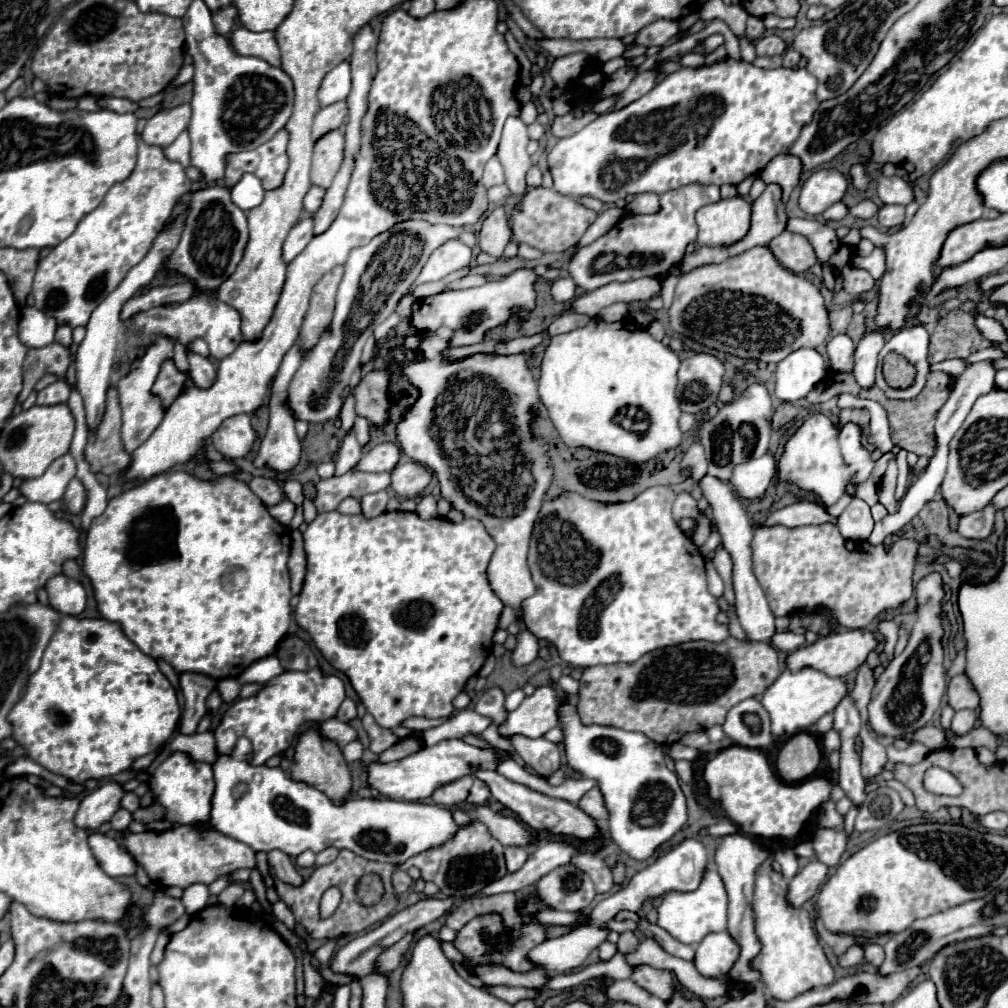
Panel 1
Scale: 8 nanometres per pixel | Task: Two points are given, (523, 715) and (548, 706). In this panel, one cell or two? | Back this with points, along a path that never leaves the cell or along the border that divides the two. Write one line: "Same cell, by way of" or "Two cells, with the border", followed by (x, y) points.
Same cell, by way of (547, 702)

